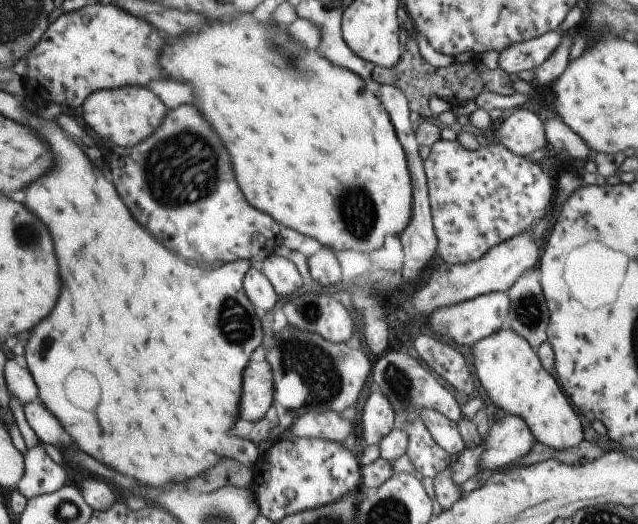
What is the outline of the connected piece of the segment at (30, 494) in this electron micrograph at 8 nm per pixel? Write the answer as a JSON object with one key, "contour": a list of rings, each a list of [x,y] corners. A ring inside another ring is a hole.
{"contour":[[[43,441],[24,453],[25,473],[17,489],[30,500],[35,496],[52,494],[67,485],[69,473],[62,464],[55,463],[43,448]]]}

